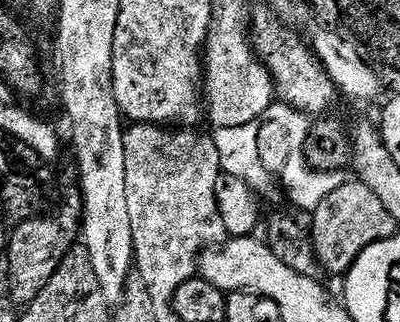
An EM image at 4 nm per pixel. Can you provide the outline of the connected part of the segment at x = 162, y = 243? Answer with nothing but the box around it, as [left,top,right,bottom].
[125,124,229,304]

